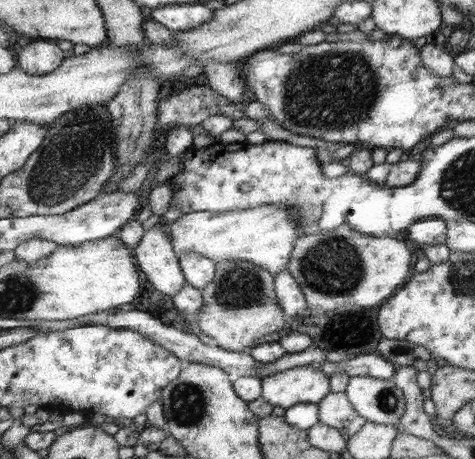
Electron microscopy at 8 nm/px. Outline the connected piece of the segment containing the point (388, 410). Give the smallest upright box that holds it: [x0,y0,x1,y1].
[344,377,408,425]

